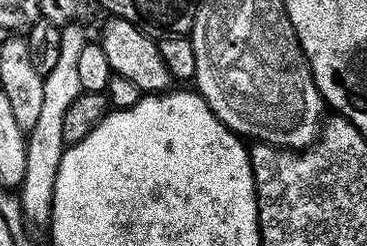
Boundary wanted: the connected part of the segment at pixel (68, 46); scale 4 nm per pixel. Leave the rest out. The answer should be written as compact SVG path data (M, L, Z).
M75 21L61 26L58 59L54 63L52 71L44 77L42 116L27 134L26 171L24 172L24 182L18 186L20 205L24 209L24 220L29 226L47 226L52 219L54 179L58 175L58 163L66 148L66 142L63 139L64 117L69 114L71 104L82 92L77 65L82 58L81 49L86 44L88 44L88 37L79 22Z

